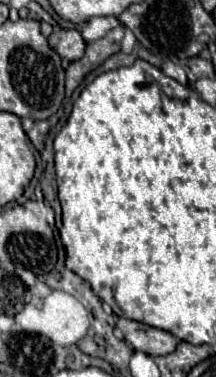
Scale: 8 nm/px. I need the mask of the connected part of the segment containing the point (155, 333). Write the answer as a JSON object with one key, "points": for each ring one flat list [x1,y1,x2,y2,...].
{"points":[[118,318,116,326,124,334,124,338,132,344,134,350,142,350,150,356,164,356,176,348,176,338,166,330,152,328,148,324,128,318]]}

